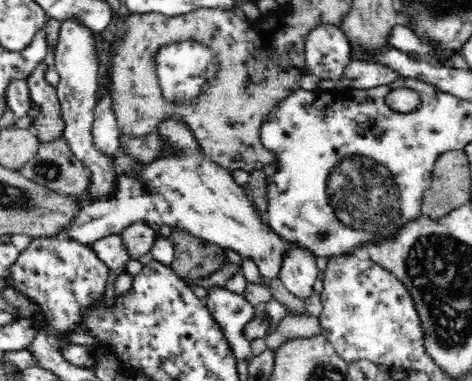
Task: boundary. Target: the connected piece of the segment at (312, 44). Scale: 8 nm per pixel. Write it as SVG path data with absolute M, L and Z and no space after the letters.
M333 25L315 26L305 40L306 68L317 81L338 80L343 76L343 68L352 61L351 41L341 28Z

